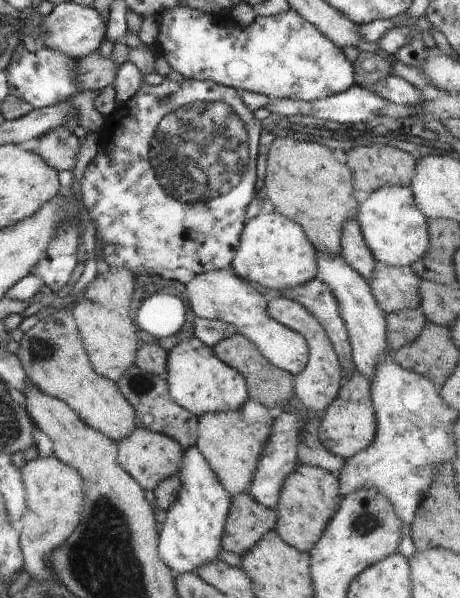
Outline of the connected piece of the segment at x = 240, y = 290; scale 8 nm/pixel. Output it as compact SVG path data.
M231 267L196 274L186 284L186 289L192 311L198 318L224 321L224 323L236 327L238 333L248 337L272 365L276 365L276 367L289 371L294 375L304 371L309 356L308 343L304 336L278 323L278 321L274 321L266 313L268 302L264 295L260 295L248 283L240 281L240 278Z

